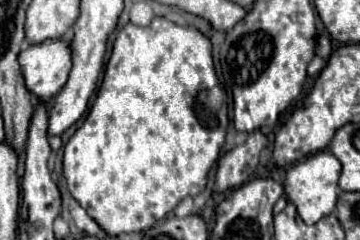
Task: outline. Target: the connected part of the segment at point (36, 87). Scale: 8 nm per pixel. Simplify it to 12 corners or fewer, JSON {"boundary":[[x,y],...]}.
{"boundary":[[71,43],[21,51],[25,85],[45,103],[61,91]]}

